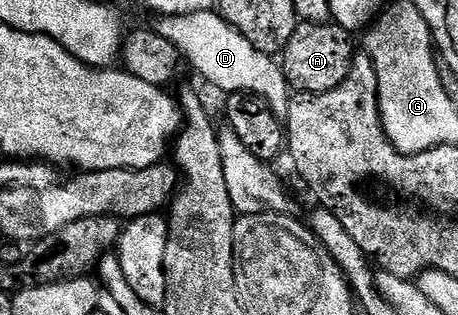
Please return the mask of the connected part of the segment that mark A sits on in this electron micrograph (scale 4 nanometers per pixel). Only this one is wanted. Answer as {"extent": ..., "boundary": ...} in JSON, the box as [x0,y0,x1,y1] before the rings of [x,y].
{"extent":[281,21,357,95],"boundary":[[[334,21],[300,22],[281,52],[281,66],[292,92],[320,95],[337,89],[337,85],[341,85],[341,81],[345,81],[345,77],[351,72],[351,61],[357,54],[357,48],[351,44],[351,39],[352,32],[346,31]]]}

